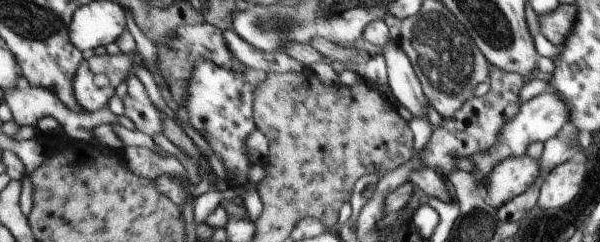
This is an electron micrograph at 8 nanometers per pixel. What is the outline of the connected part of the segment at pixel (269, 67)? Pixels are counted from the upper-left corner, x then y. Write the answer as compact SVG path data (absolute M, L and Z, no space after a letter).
M231 28L224 29L222 36L228 50L232 56L244 64L245 67L253 68L255 70L262 70L268 72L299 72L304 66L298 60L286 55L286 53L279 52L274 55L273 52L264 52L252 47L248 42L244 41Z

